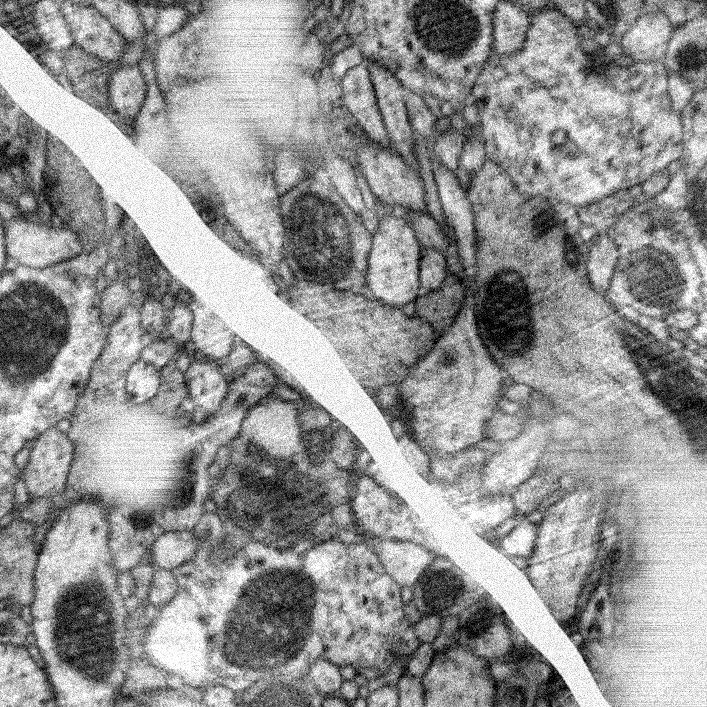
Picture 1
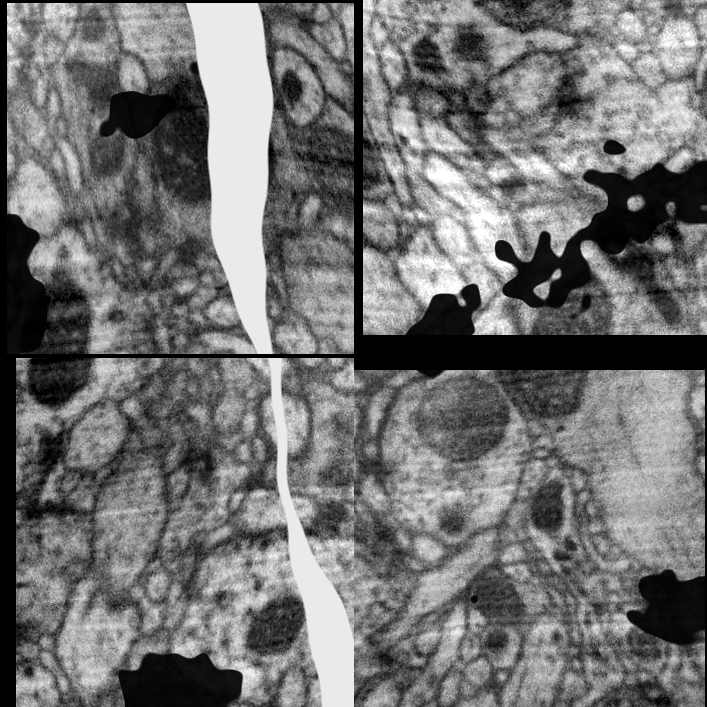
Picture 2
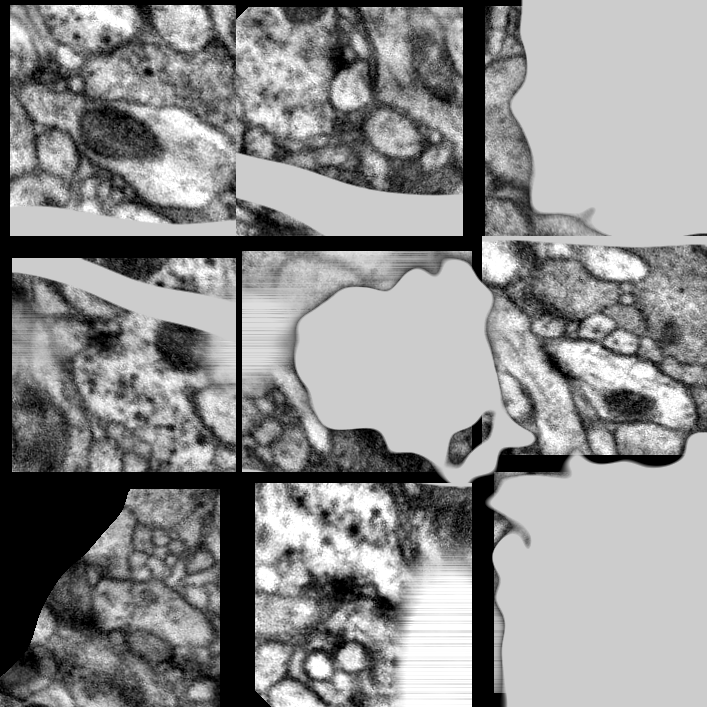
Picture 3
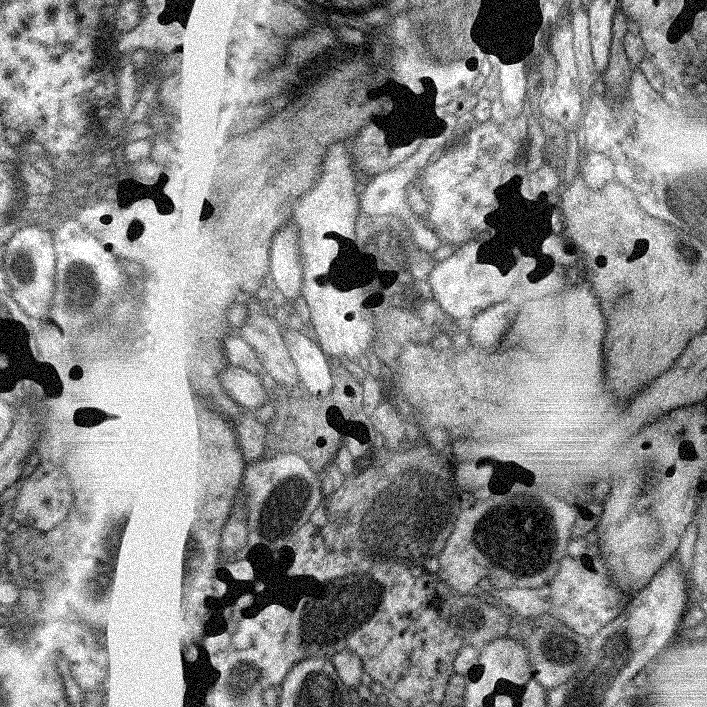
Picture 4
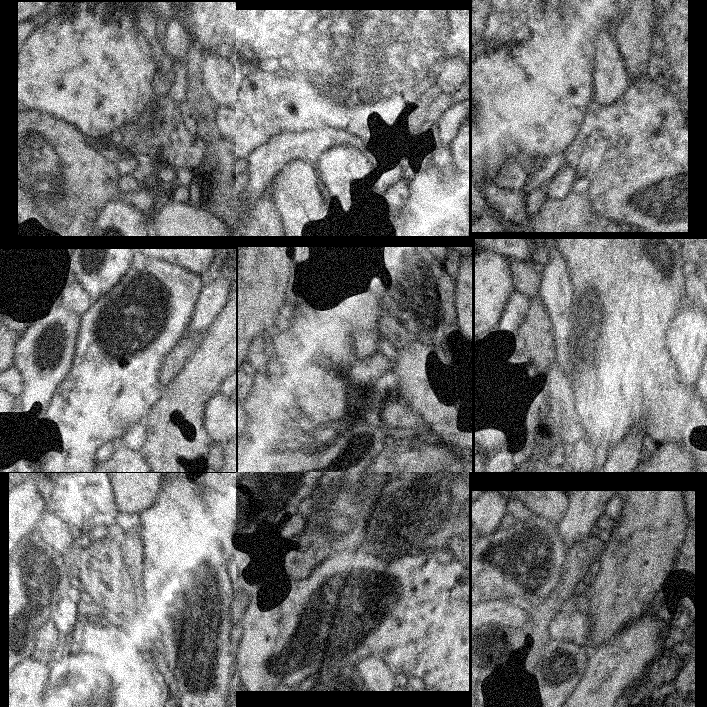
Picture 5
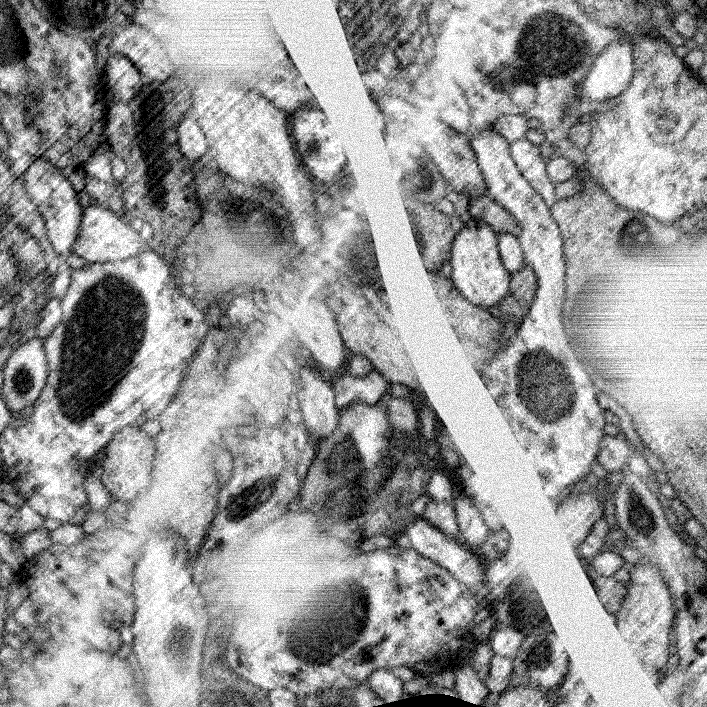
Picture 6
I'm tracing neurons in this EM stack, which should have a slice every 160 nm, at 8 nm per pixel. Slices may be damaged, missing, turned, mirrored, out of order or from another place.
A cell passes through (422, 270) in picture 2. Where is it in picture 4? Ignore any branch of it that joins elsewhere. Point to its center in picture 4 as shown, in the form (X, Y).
(475, 276)

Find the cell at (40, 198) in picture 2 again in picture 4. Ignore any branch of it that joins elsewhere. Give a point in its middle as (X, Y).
(149, 233)

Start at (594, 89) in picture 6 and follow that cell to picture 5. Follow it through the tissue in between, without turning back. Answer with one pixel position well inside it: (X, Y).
(611, 81)

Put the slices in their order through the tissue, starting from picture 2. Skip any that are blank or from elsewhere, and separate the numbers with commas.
2, 6, 1, 5, 4, 3

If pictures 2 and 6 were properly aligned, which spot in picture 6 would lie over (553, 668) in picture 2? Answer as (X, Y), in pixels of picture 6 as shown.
(649, 664)

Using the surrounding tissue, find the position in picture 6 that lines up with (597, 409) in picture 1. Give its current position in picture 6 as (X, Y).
(671, 441)

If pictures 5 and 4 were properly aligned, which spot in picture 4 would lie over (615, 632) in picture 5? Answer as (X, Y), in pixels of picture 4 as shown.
(615, 618)

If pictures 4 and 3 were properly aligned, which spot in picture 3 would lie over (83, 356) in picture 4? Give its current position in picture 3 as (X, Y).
(540, 391)

